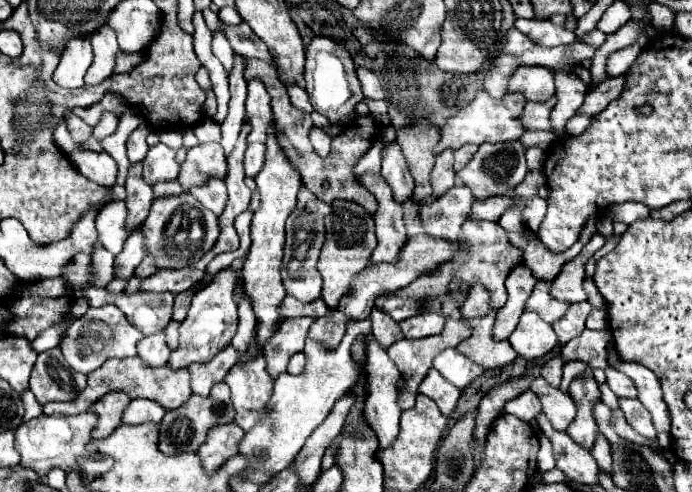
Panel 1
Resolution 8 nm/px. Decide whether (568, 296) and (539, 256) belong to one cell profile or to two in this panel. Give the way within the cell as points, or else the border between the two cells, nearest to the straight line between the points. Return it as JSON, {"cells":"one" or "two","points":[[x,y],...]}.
{"cells":"two","points":[[551,283],[556,279],[564,264],[571,262],[578,256],[582,248],[592,239],[592,236],[598,233]]}

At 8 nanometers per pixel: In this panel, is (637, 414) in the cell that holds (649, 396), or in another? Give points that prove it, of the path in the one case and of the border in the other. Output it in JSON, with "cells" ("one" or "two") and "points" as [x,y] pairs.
{"cells":"two","points":[[637,397],[638,400],[640,400],[640,402],[648,409],[649,415],[651,415],[653,425],[655,430],[657,430],[657,433]]}

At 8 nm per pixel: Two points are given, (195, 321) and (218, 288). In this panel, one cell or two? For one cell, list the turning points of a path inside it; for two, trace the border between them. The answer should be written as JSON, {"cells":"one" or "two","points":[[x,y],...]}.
{"cells":"one","points":[[224,309]]}

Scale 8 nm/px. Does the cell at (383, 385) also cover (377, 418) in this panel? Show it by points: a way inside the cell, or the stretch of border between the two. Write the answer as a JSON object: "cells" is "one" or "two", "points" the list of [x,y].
{"cells":"one","points":[[378,418]]}

